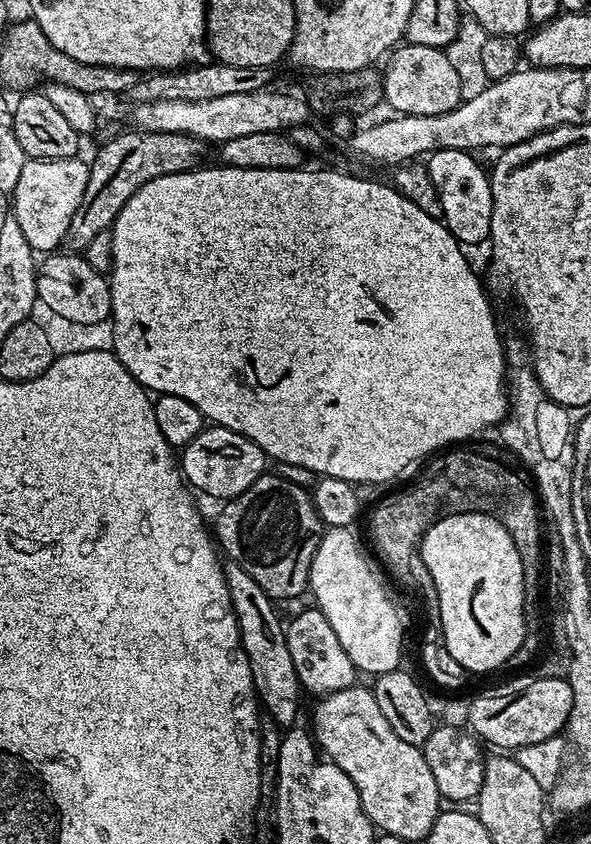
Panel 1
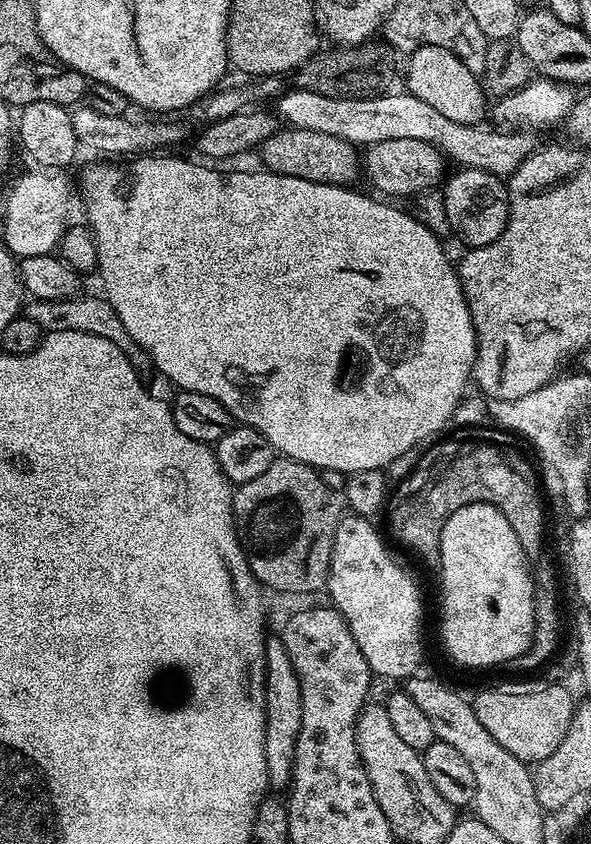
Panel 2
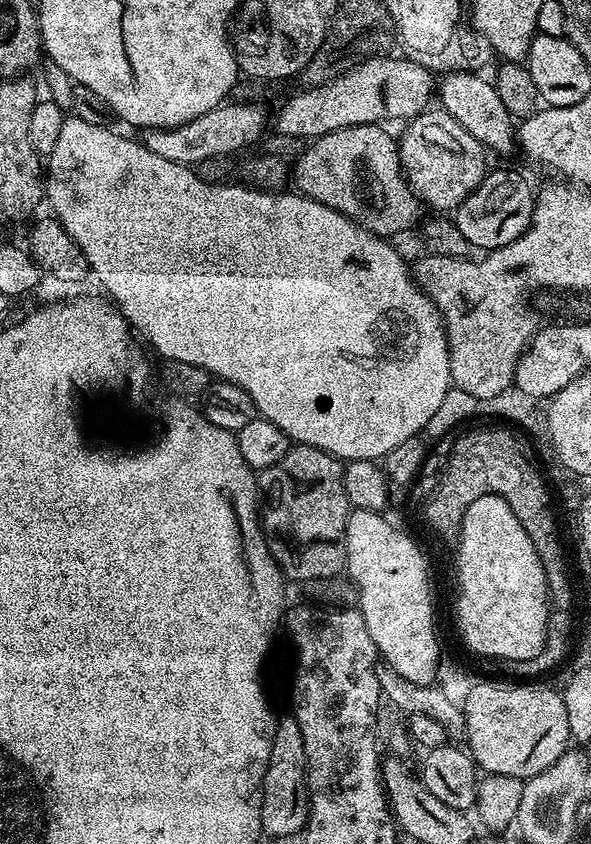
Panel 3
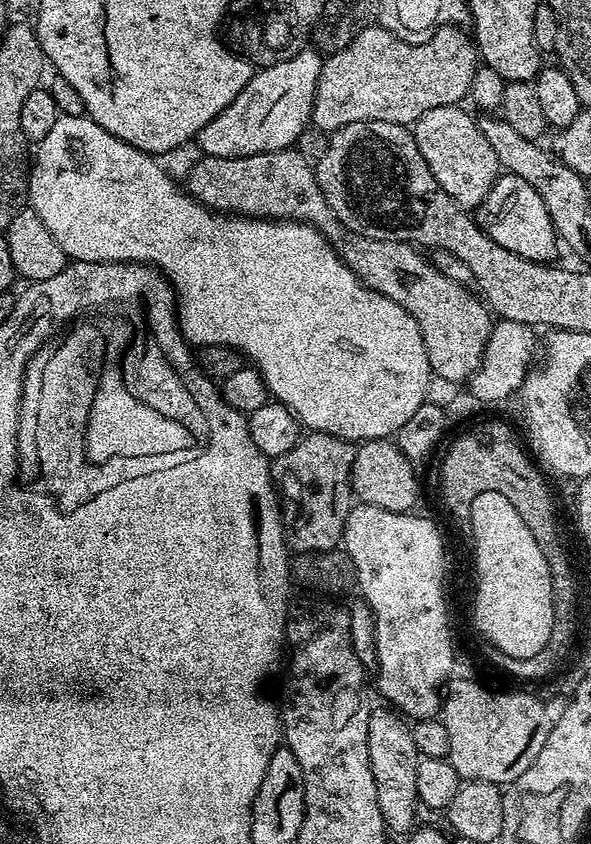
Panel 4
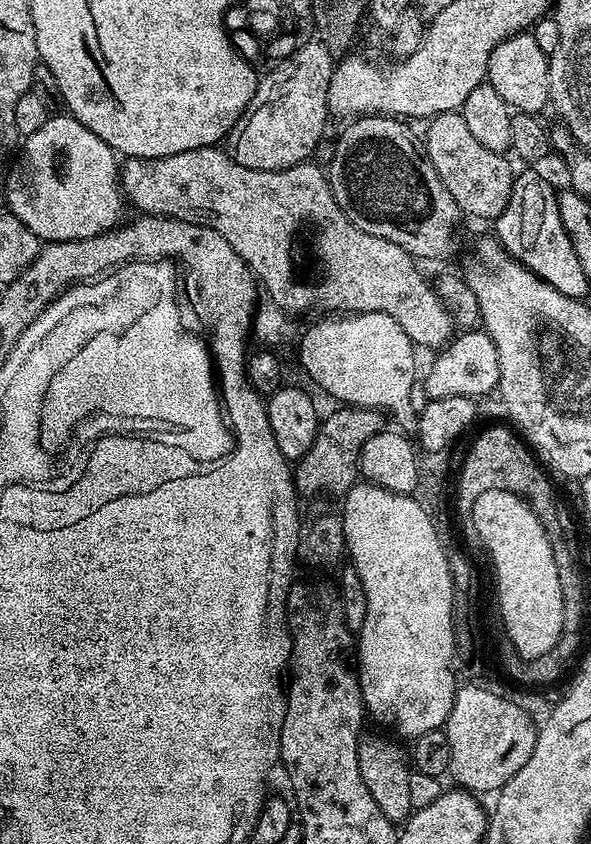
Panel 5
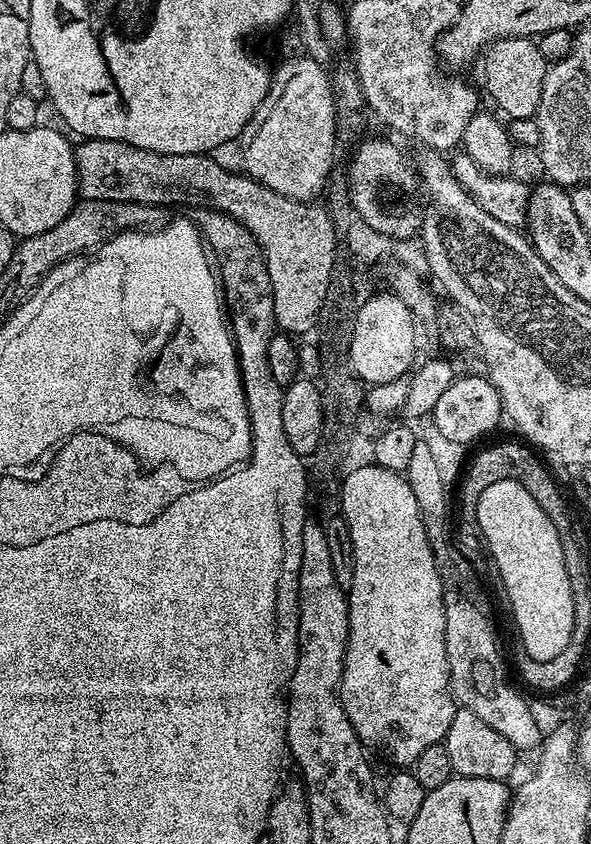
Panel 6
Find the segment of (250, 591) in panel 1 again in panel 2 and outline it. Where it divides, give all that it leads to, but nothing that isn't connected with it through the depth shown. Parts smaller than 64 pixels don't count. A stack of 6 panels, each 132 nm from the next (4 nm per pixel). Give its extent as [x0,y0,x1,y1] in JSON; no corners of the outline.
[264,635,302,790]

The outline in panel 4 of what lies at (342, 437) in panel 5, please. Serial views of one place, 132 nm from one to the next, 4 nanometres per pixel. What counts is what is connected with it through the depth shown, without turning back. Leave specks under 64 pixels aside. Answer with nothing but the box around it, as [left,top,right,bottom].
[271,431,356,553]

